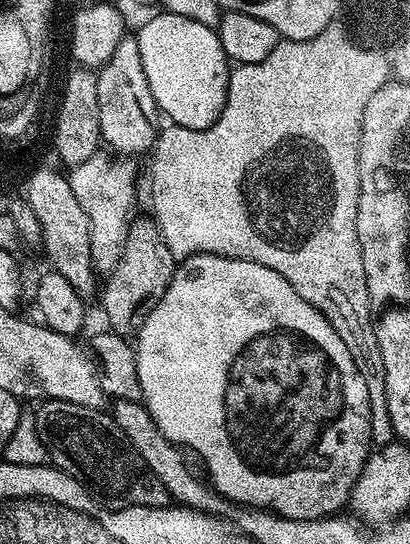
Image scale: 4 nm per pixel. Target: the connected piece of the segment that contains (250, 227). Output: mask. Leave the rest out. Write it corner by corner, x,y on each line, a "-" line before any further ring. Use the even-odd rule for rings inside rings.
339,26
321,30
308,40
280,39
279,45
269,54
269,58
261,58
261,62
241,64
231,68
231,77
227,83
227,101
216,118
215,124
201,130
183,128
180,124
168,123
155,137
155,146
149,153
151,159
151,208
156,226
161,230
161,238
165,238
165,246
177,258
195,256
199,252
208,252
218,256
228,256
238,260
257,262
261,266
269,266
269,270
277,270
301,298
321,310
325,318
341,334
341,342
349,346
349,354
353,354
353,362
357,362
357,370
361,370
361,378
365,378
365,386
369,386
371,399
371,439
376,445
392,443
393,433
389,406
385,402
385,366
381,362
381,350
377,346
377,338
373,327
373,313
369,286
365,282
365,262
361,258
361,246
357,238
357,202
359,201
359,143
361,142
361,126
365,106
381,86
385,86
383,71
384,59
374,56
375,52
366,52
362,46
354,44
350,35

